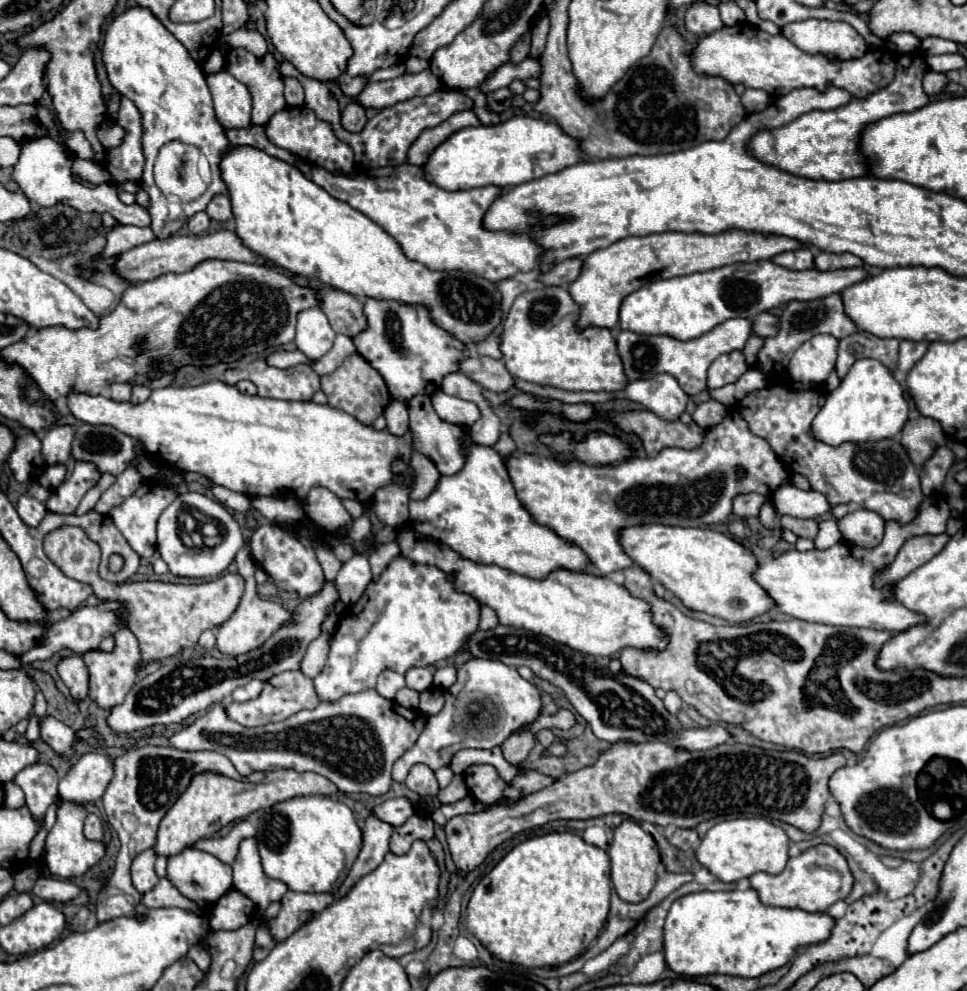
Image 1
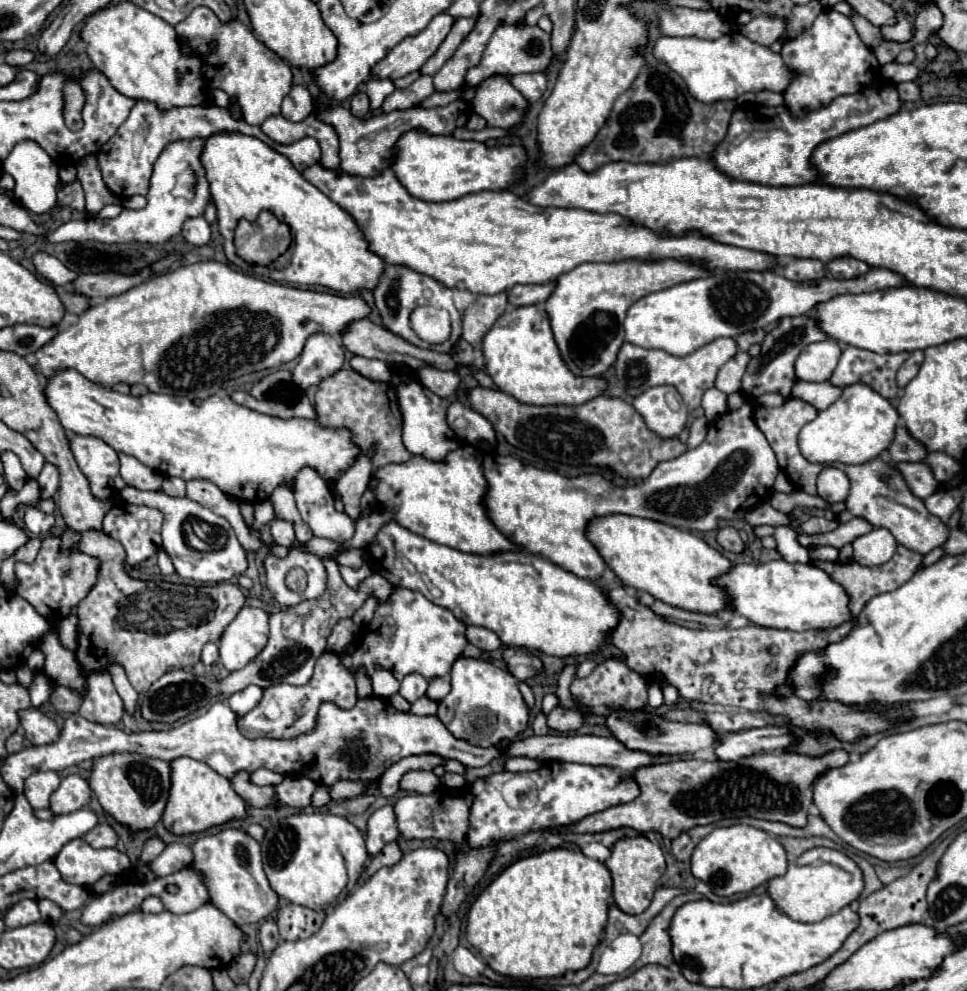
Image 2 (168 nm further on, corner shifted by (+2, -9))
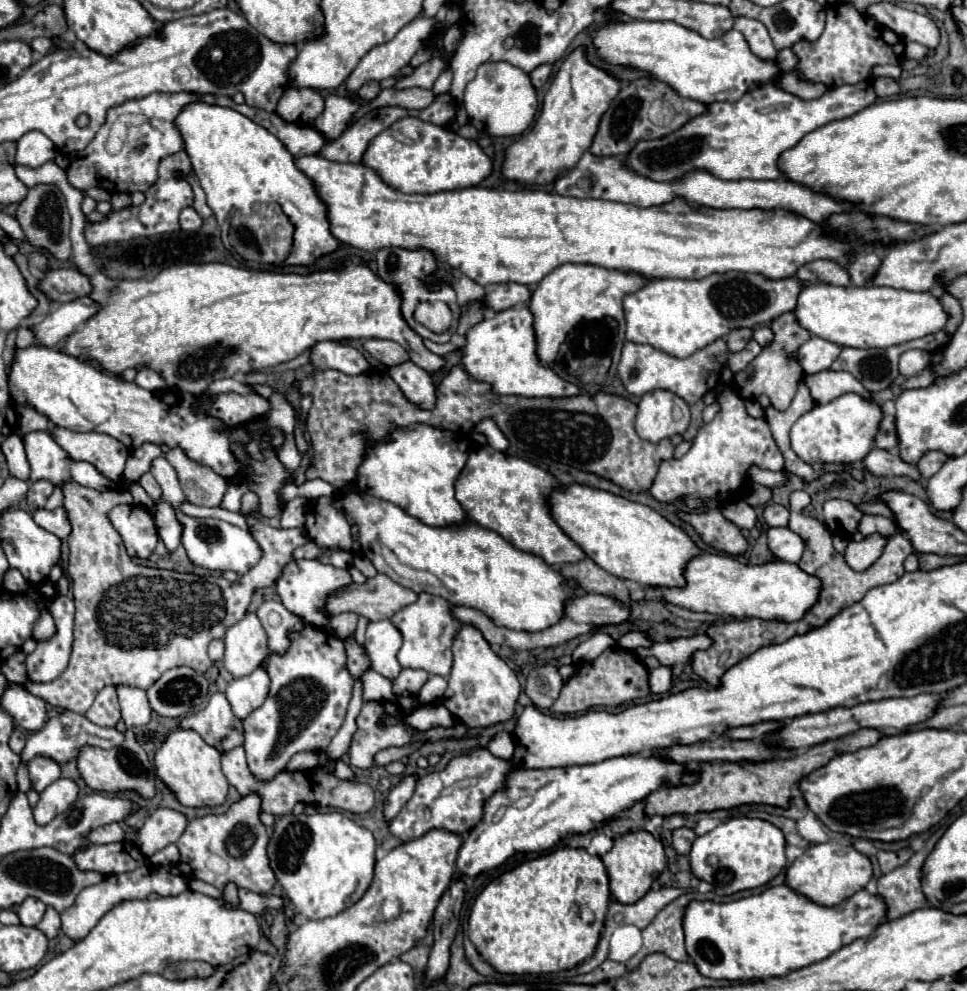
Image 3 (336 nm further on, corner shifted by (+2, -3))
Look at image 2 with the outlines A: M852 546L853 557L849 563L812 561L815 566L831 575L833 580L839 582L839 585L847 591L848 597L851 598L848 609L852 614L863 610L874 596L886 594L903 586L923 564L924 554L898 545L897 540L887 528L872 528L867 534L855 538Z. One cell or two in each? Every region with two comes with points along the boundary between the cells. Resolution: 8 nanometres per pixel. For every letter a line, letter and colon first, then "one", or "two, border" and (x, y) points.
A: two, border (897, 544), (890, 558), (878, 565), (862, 565), (857, 561), (852, 561)

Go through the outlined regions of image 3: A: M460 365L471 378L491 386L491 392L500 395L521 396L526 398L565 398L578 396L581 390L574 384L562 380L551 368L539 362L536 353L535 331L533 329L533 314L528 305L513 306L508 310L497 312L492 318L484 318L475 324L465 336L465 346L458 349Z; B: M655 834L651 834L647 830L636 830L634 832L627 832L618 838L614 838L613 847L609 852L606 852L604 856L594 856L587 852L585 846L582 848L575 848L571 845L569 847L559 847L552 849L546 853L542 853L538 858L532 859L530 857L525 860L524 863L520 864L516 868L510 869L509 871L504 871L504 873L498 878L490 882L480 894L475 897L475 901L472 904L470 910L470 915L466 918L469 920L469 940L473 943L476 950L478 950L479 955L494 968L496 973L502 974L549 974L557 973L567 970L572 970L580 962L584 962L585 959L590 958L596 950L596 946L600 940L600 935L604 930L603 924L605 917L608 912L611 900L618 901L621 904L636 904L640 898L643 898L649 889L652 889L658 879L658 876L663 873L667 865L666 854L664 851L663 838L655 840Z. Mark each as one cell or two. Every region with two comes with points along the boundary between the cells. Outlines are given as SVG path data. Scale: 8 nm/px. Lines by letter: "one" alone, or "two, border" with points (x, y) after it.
A: one
B: two, border (600, 856), (608, 877), (608, 888), (613, 899)

